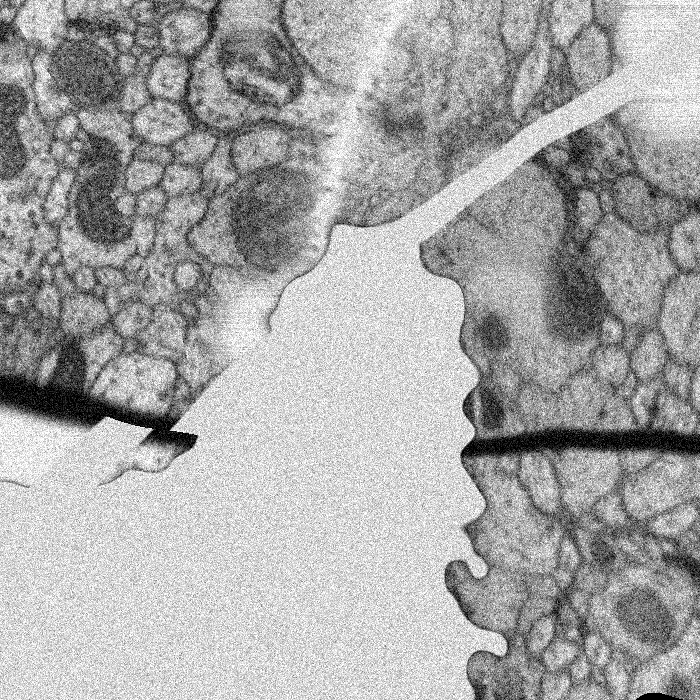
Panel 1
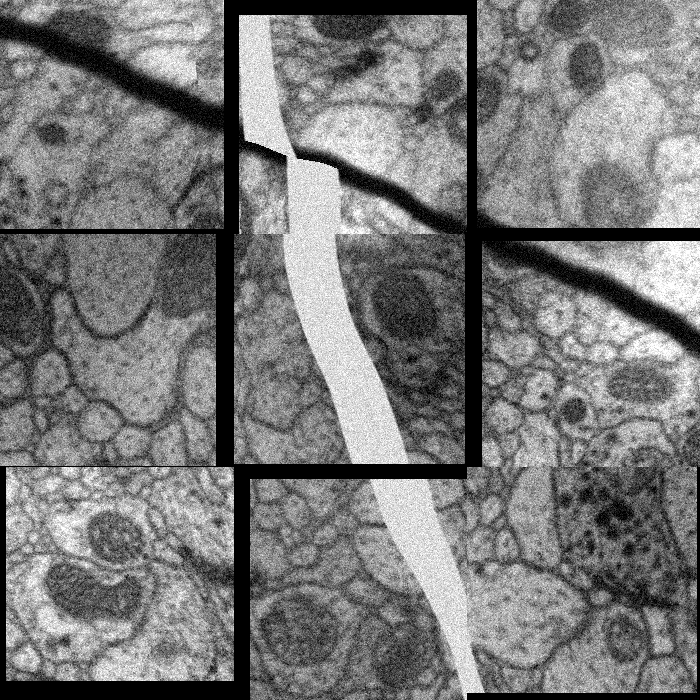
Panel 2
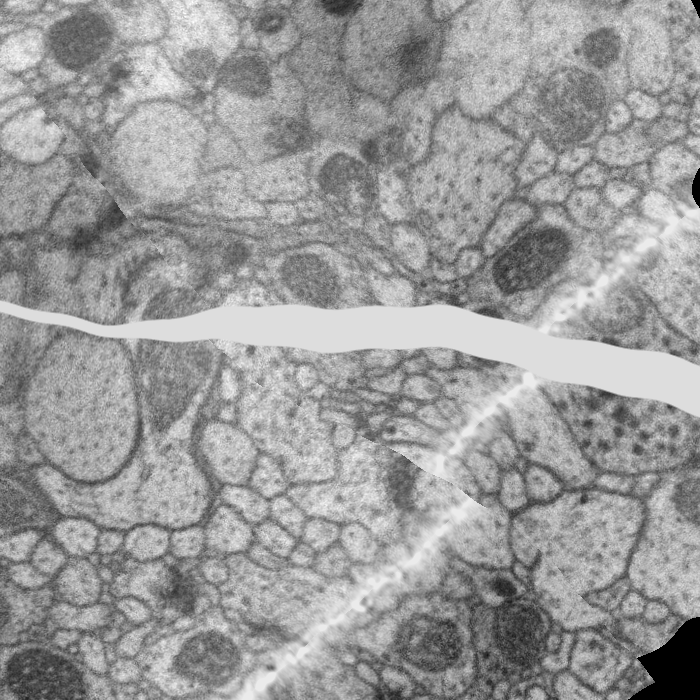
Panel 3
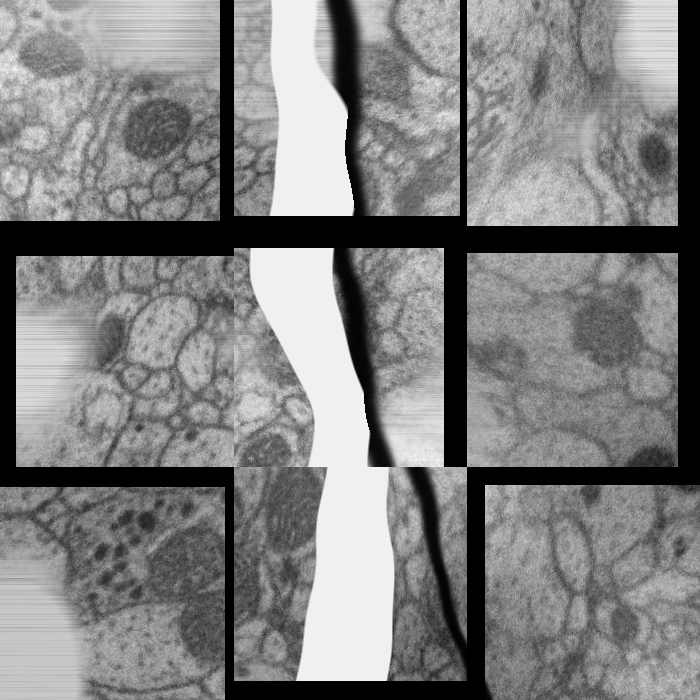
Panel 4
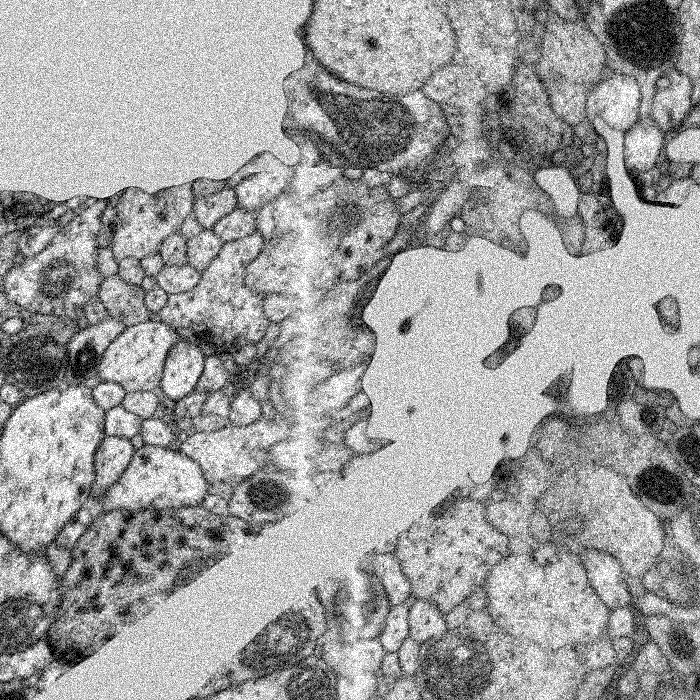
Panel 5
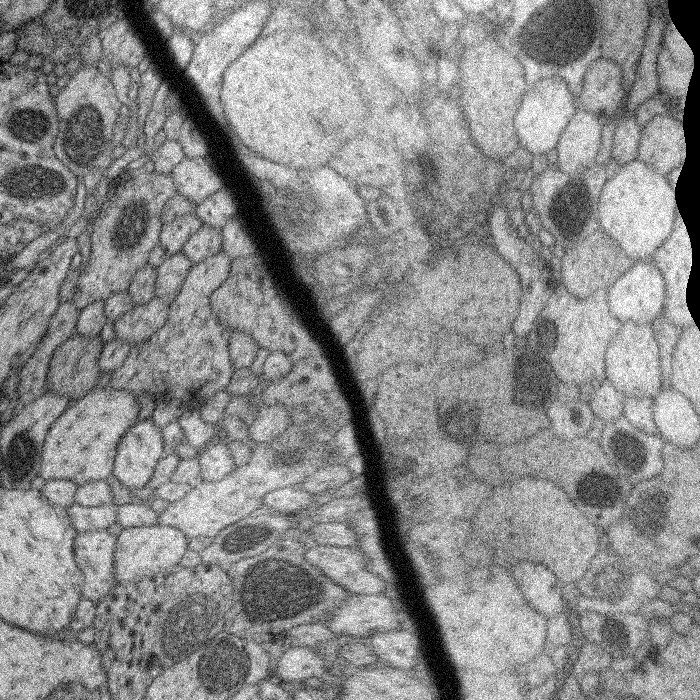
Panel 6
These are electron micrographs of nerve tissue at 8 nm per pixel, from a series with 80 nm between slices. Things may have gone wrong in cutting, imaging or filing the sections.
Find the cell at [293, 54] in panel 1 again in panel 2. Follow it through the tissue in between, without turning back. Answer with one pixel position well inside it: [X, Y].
[209, 266]

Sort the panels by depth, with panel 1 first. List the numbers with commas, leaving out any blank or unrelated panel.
1, 4, 6, 5, 3, 2

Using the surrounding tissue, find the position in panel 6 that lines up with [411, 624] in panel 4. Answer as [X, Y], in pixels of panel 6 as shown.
[394, 685]

